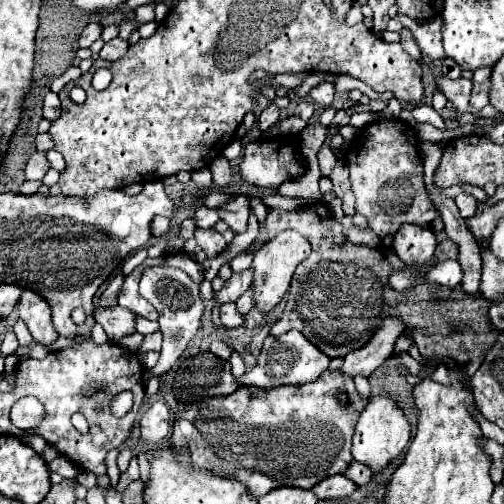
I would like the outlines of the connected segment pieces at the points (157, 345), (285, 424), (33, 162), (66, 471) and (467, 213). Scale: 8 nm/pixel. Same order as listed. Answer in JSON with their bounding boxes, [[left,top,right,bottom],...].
[[141,331,161,351],[171,371,367,499],[25,153,49,181],[48,456,79,479],[455,193,477,219]]

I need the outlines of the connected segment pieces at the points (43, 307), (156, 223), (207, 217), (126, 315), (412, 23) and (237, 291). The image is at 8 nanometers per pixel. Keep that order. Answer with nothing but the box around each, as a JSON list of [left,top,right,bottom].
[[17,291,57,345],[151,217,171,237],[195,205,221,229],[95,307,135,343],[397,15,445,61],[214,267,255,304]]

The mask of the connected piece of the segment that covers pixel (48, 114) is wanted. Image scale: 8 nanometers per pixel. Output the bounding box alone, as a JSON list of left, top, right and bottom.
[43,91,61,121]

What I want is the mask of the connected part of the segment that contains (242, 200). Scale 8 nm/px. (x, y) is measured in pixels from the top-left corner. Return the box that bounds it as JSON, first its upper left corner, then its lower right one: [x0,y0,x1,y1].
[223,195,251,233]

